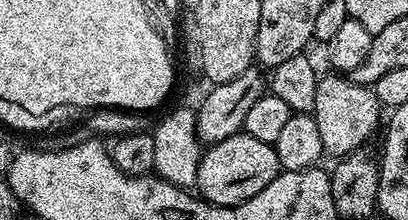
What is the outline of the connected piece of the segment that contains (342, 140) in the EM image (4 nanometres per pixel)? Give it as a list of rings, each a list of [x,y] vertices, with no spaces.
[[[328,72],[328,75],[325,73],[318,84],[318,92],[314,95],[314,108],[312,109],[312,114],[318,124],[318,132],[322,135],[322,148],[325,155],[331,156],[333,154],[333,159],[339,160],[345,154],[352,154],[368,144],[364,142],[371,140],[372,133],[376,129],[378,129],[377,131],[381,129],[380,113],[382,113],[380,101],[376,99],[376,93],[369,87],[360,86],[352,81],[351,77],[341,76],[336,72]]]

